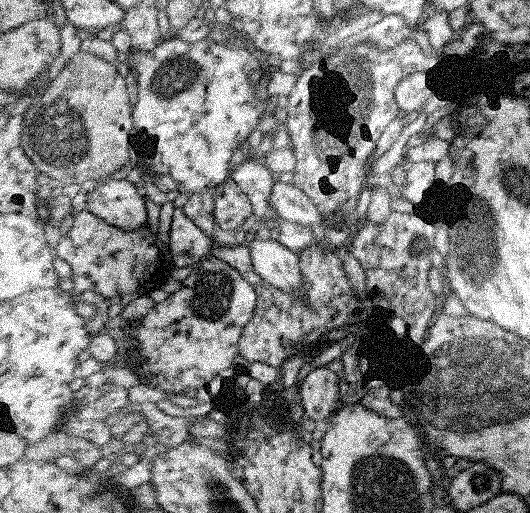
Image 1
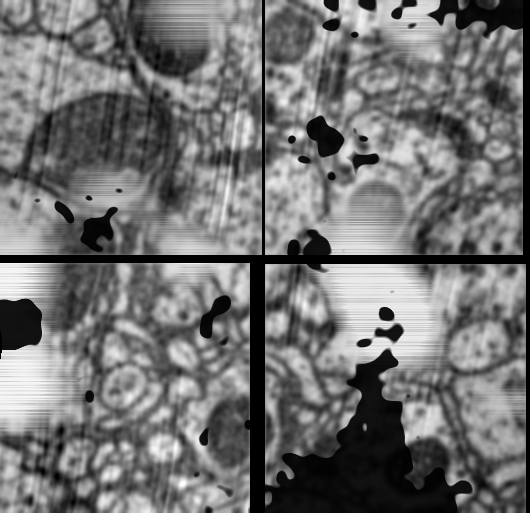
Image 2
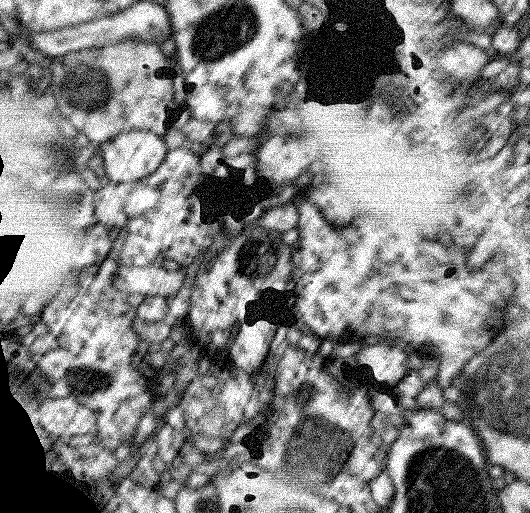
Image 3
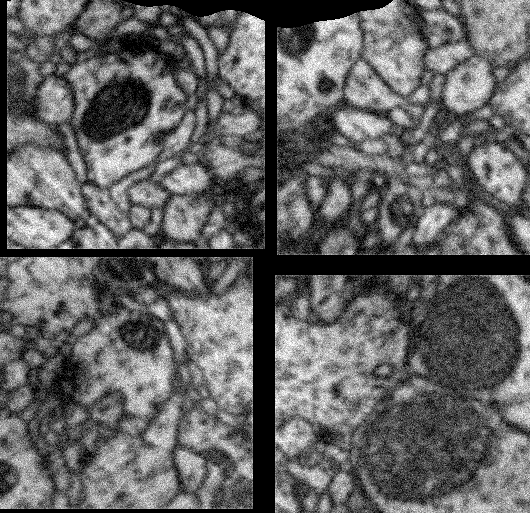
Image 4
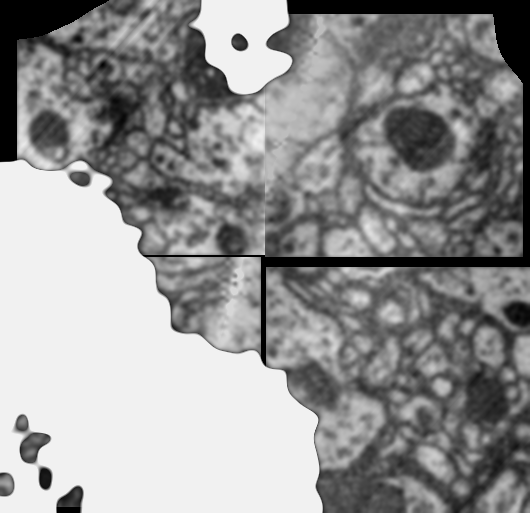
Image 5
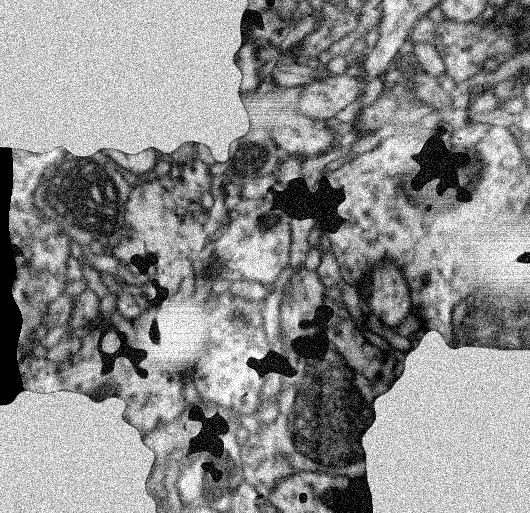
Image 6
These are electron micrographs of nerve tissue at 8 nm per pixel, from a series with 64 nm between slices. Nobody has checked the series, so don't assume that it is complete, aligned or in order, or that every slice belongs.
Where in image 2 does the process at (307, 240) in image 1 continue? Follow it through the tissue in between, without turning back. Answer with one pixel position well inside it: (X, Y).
(272, 324)

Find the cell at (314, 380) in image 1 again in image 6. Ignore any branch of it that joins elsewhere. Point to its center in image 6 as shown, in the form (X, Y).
(391, 298)

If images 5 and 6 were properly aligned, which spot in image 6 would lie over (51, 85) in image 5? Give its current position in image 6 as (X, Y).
(49, 380)

